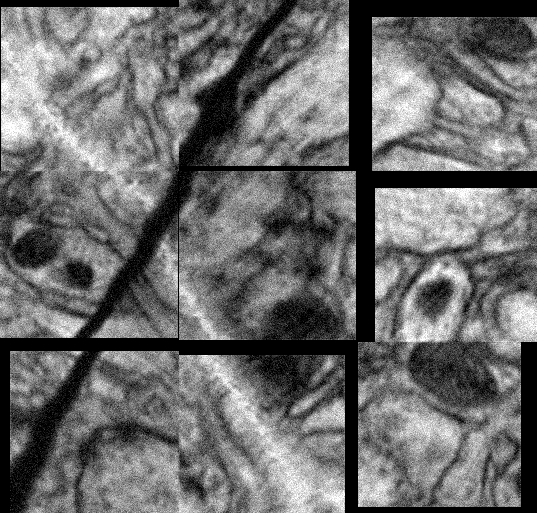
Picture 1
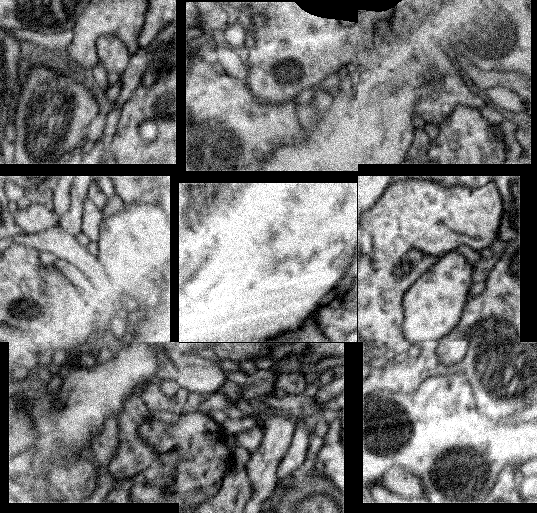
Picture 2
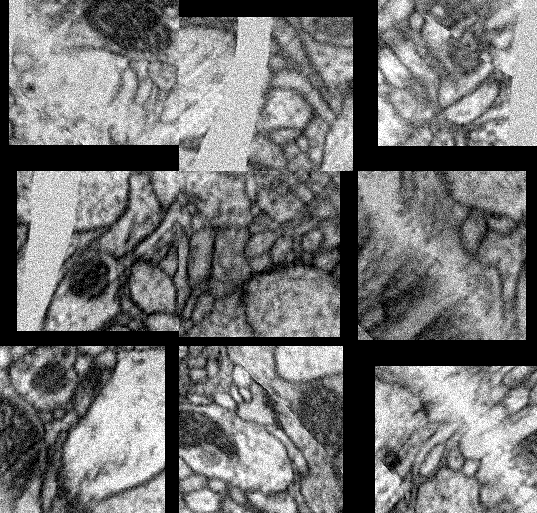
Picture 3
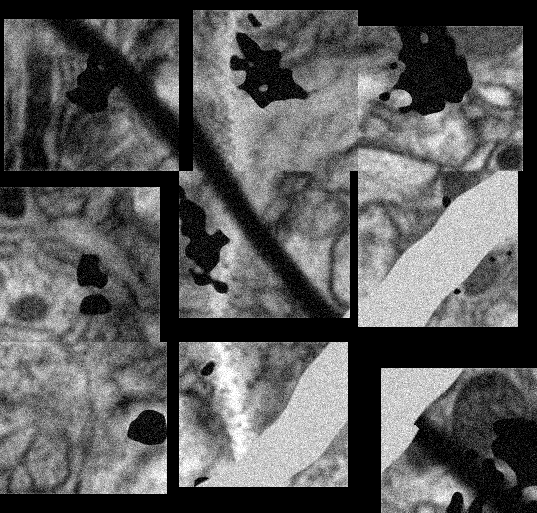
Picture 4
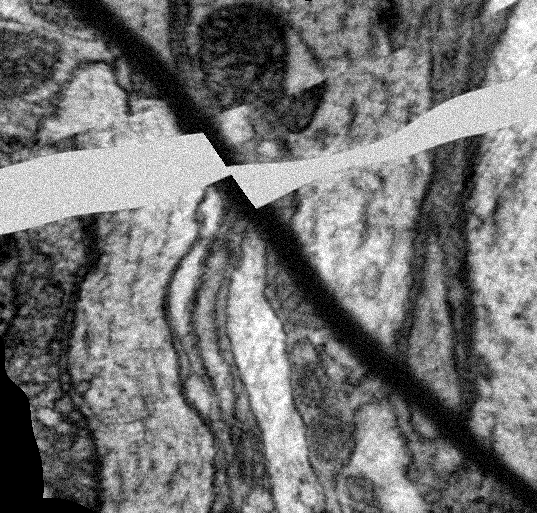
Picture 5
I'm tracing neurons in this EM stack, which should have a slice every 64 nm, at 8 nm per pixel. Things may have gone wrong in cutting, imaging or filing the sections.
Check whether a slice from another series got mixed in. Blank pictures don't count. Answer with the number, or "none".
5

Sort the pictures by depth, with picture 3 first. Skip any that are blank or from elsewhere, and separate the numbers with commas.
3, 1, 4, 2

